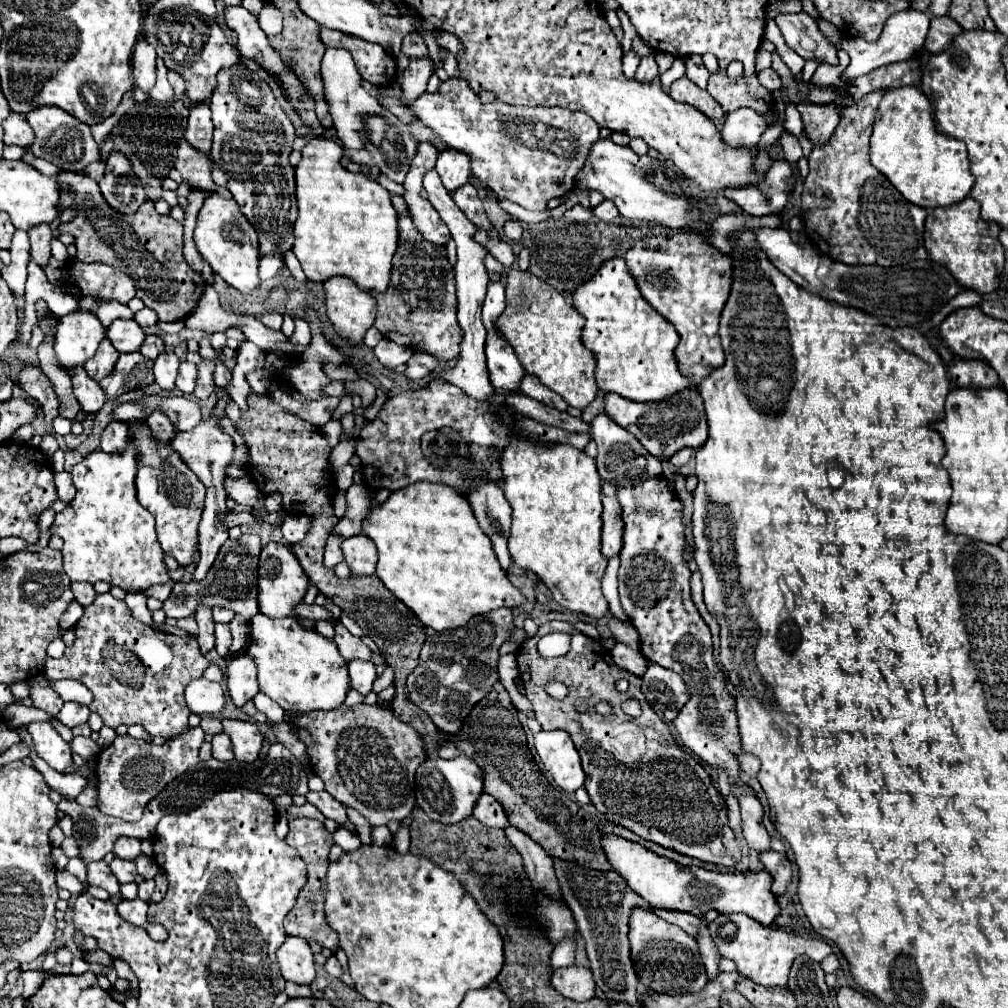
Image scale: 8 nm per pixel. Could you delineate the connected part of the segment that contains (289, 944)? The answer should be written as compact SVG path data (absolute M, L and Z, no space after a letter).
M287 937L277 949L277 963L285 981L311 985L315 979L313 951L301 937Z

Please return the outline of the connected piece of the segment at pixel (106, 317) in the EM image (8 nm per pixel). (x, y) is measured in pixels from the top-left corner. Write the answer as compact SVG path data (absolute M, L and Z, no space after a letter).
M83 297L81 305L91 309L103 327L109 327L109 323L115 319L131 319L133 317L133 311L119 301L97 301L95 297Z

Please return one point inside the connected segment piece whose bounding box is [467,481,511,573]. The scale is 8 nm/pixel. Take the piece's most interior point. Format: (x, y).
(493, 513)

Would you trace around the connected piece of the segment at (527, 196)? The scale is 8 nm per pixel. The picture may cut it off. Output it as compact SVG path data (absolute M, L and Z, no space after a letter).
M449 79L435 93L423 93L409 109L451 149L469 155L473 177L491 189L497 199L509 199L529 211L545 211L549 199L573 191L589 145L599 139L599 125L592 125L589 116L584 122L581 111L513 107L501 101L481 103L463 79Z

